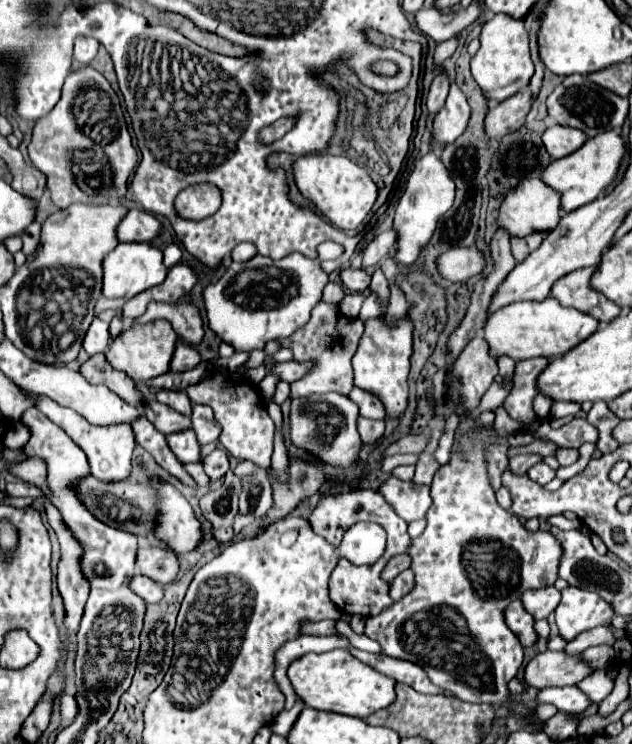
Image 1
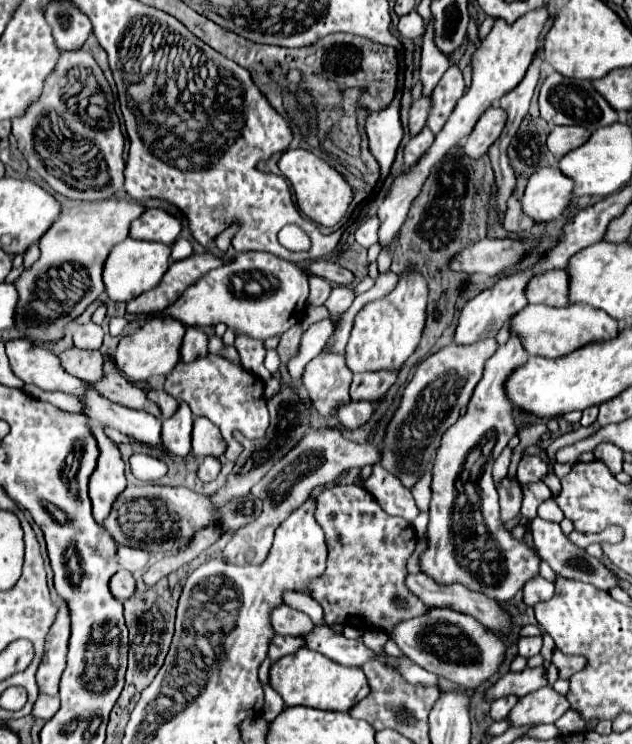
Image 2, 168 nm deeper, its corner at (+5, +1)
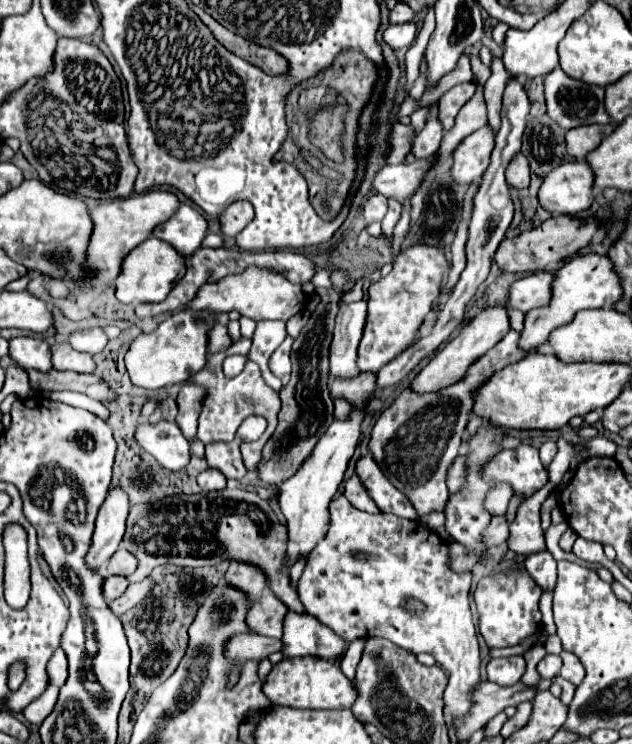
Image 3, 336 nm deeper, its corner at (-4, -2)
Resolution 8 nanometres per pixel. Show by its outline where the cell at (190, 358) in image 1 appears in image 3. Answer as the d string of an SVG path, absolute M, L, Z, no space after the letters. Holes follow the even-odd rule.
M215 324L207 336L207 352L215 354L215 352L221 352L229 346L231 346L231 340L227 336L227 328L223 324Z

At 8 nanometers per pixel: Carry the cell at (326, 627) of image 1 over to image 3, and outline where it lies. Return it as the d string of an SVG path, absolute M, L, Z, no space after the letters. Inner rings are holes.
M267 588L263 596L251 606L247 624L249 628L255 628L257 634L269 636L269 638L281 638L283 636L283 618L289 612L289 608Z

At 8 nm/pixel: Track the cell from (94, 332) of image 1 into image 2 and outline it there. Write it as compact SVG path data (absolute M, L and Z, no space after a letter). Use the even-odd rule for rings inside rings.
M86 323L74 329L74 347L78 349L100 349L102 345L102 327L96 323Z

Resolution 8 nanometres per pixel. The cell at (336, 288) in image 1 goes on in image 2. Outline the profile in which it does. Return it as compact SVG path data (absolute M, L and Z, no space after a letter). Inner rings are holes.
M310 277L310 297L308 297L308 307L314 307L314 305L324 305L324 301L328 299L330 295L330 283L326 283L324 279L320 277Z

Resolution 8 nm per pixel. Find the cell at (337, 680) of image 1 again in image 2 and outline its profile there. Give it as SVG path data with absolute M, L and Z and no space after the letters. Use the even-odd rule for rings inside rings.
M298 649L296 653L274 661L268 679L270 687L284 699L288 707L306 705L326 711L348 711L352 705L356 705L356 701L360 701L360 697L364 699L368 695L368 681L360 669L336 665L328 657L310 649Z

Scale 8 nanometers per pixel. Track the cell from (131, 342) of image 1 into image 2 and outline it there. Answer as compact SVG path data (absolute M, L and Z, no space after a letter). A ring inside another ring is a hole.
M154 317L146 321L136 333L120 339L114 353L114 361L118 369L132 381L146 381L156 375L168 375L180 361L180 347L182 347L184 333L186 333L186 327L180 321L172 317L166 317L166 319Z

